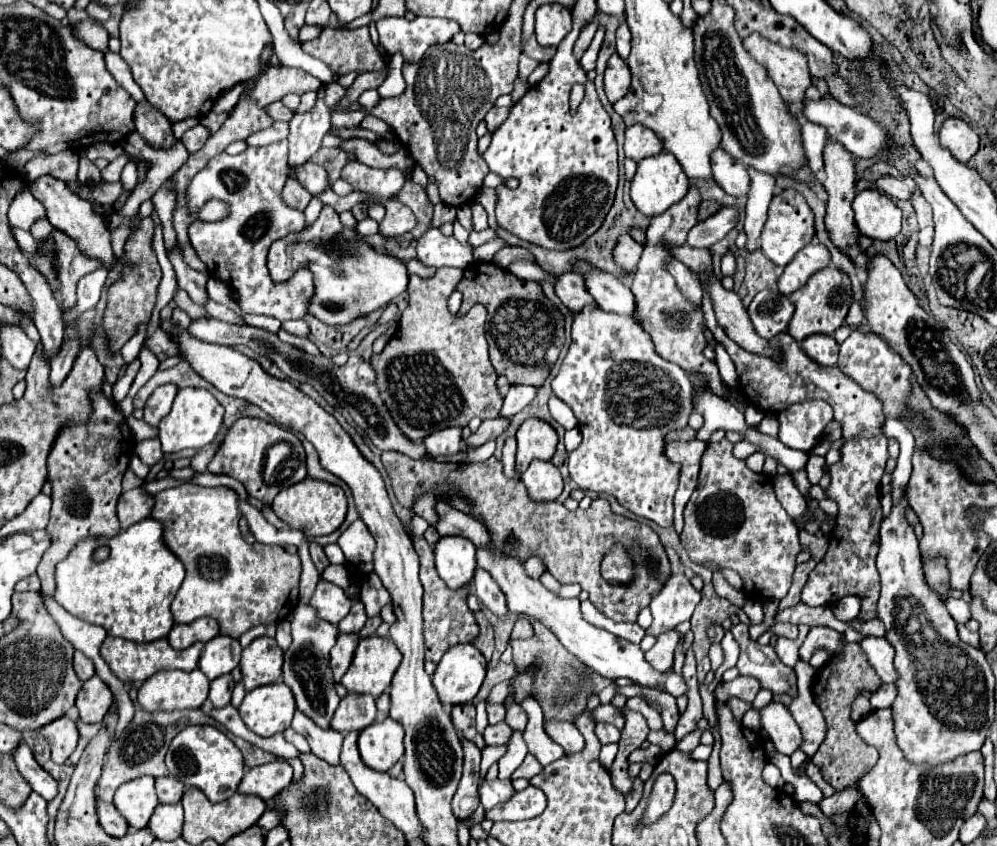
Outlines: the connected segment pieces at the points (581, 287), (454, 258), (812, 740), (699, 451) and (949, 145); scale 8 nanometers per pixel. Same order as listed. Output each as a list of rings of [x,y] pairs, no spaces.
[[[561,274],[555,284],[555,294],[571,312],[581,312],[585,304],[595,304],[595,298],[587,292],[585,280],[581,274]]]
[[[429,228],[417,242],[417,260],[433,268],[465,268],[473,262],[473,252],[453,236],[443,236],[437,228]]]
[[[799,658],[797,664],[795,664],[795,672],[797,672],[799,696],[791,702],[789,710],[791,710],[795,722],[799,724],[801,732],[803,732],[801,750],[807,754],[807,760],[801,766],[797,766],[797,772],[801,776],[801,770],[805,770],[805,766],[815,756],[819,744],[823,742],[827,726],[825,726],[825,718],[823,718],[823,714],[821,714],[821,710],[815,704],[813,694],[811,694],[811,682],[815,678],[815,668],[809,662],[805,662],[805,660]]]
[[[693,440],[693,442],[669,442],[667,454],[673,458],[673,462],[681,462],[681,482],[679,490],[674,496],[673,525],[678,534],[684,527],[685,504],[689,502],[689,496],[693,494],[697,486],[697,476],[699,476],[699,466],[701,466],[701,456],[705,454],[709,442]]]
[[[947,118],[941,124],[939,142],[959,162],[967,162],[979,148],[979,136],[961,118]]]

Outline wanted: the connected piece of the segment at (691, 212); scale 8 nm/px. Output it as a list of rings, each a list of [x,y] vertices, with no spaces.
[[[691,186],[689,194],[677,202],[677,206],[671,206],[661,216],[651,218],[651,226],[647,228],[647,242],[643,246],[643,254],[637,266],[637,272],[633,274],[631,290],[637,298],[637,318],[641,318],[643,330],[647,330],[657,346],[657,352],[663,358],[669,358],[669,362],[677,362],[685,372],[697,370],[705,374],[707,386],[713,388],[713,392],[725,396],[725,390],[721,386],[721,376],[715,362],[709,362],[705,356],[701,356],[703,348],[707,346],[707,340],[701,332],[703,324],[703,312],[695,310],[685,296],[677,290],[673,276],[667,270],[667,264],[673,260],[671,246],[683,246],[687,240],[687,232],[697,224],[697,206],[701,202],[701,194],[695,186]]]

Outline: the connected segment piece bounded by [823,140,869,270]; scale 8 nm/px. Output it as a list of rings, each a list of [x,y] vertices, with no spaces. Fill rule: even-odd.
[[[831,140],[825,148],[825,174],[827,174],[827,178],[825,178],[823,186],[829,194],[825,224],[827,224],[827,230],[831,234],[831,240],[835,242],[835,246],[845,250],[865,270],[865,266],[869,264],[869,258],[857,248],[857,230],[855,230],[855,220],[853,220],[853,210],[851,210],[851,202],[855,198],[855,164],[853,164],[851,154],[841,144],[837,144],[835,140]],[[847,244],[851,244],[853,250],[847,250],[845,248]]]

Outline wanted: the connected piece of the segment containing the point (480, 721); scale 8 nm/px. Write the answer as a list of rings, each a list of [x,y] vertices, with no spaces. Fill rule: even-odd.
[[[479,702],[476,704],[476,717],[475,717],[475,724],[476,729],[479,733],[483,733],[485,728],[488,726],[488,718],[487,718],[487,712],[486,712],[486,703],[485,702]]]

